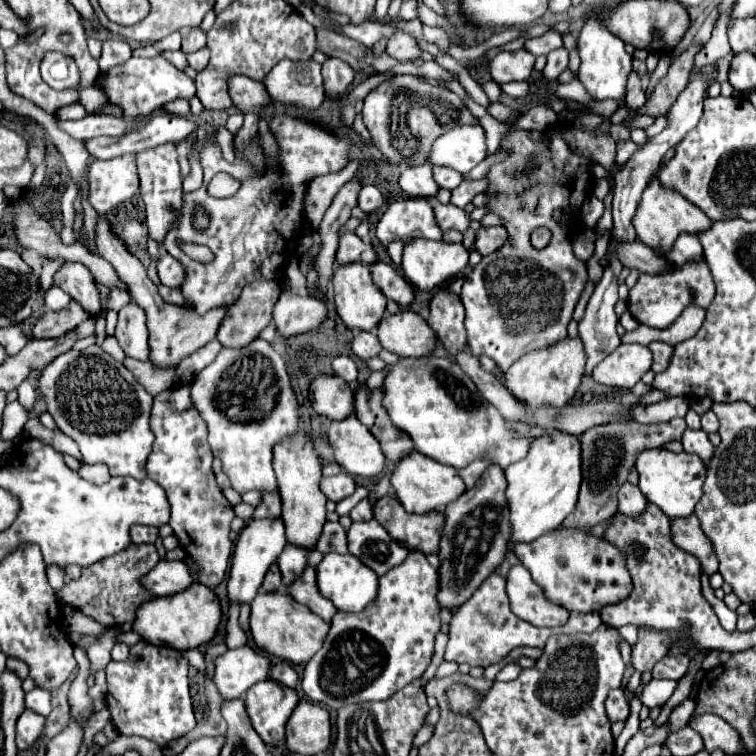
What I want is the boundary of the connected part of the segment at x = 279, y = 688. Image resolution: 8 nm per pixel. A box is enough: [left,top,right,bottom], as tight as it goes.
[246,679,300,745]

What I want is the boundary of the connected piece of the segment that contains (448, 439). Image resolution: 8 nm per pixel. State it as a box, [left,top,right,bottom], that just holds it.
[382,355,532,469]

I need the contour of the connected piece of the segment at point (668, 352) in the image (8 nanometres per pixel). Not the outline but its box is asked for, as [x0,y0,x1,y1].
[648,341,674,373]

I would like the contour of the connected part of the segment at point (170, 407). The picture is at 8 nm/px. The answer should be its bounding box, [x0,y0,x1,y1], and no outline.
[146,385,234,587]

